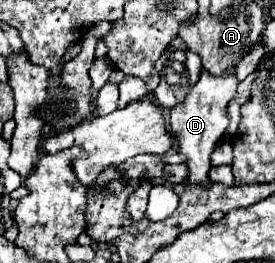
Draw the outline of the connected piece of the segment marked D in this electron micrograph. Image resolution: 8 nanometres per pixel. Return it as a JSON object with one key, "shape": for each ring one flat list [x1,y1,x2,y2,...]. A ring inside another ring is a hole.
{"shape":[[231,68,225,76,211,76,207,70,201,70,197,84,191,88,187,98,183,102,179,102,179,106,173,106,169,110,169,114,171,114,169,122,171,122,171,130,177,138,177,144,179,144,179,152,187,156,187,166,189,166,187,182,201,182,201,184,209,182,207,180,209,178,207,172,211,168,209,156,229,126,227,104,231,98,235,98,237,84,239,82,235,78,235,68]]}

